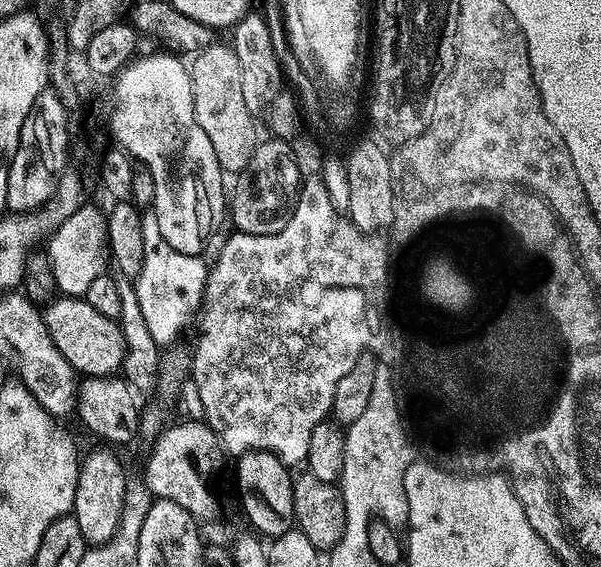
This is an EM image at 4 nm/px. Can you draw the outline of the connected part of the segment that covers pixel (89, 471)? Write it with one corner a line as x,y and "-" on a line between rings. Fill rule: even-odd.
103,448
107,450
95,450
91,455
84,457
79,464
79,475
77,476
77,496
75,497
75,509
73,511
75,519
77,520
77,525
81,527
81,536
86,540
88,544
92,547
102,546
102,544
110,541
112,537
119,531
119,525
121,524
121,512
125,508
125,492
127,491
127,484
129,481
129,475
127,475
127,470
123,467
122,462
109,450
109,448

